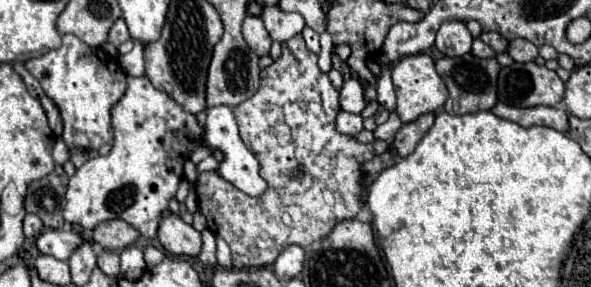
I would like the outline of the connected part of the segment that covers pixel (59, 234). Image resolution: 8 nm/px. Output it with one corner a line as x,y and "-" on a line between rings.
46,229
44,233
40,233
36,245
40,249
40,253
56,257
60,261
68,261
72,251
78,249
84,243
84,239
72,231
72,229

